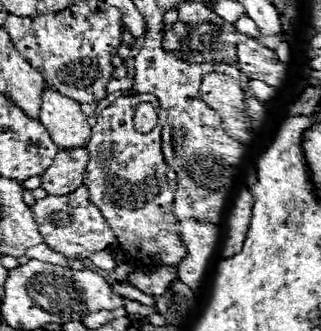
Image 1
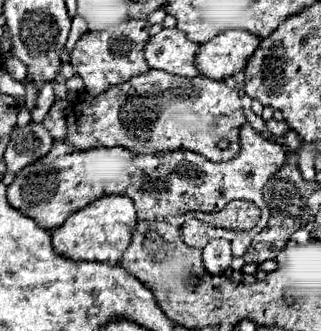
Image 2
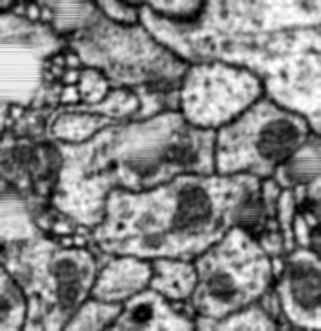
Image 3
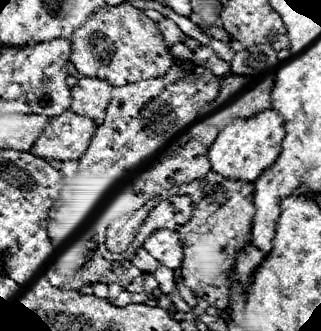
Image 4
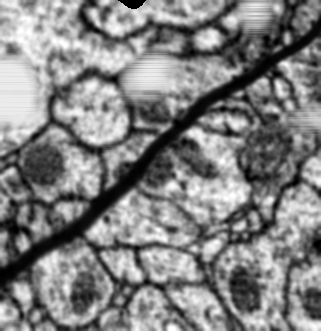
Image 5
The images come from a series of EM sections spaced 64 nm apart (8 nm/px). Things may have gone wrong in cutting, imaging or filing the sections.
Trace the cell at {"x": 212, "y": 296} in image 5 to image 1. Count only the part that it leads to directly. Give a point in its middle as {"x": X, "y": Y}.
{"x": 7, "y": 72}

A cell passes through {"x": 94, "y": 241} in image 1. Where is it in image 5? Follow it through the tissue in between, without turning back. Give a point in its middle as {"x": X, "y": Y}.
{"x": 66, "y": 278}

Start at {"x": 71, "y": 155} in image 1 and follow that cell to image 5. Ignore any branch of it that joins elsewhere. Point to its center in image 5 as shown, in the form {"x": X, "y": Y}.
{"x": 123, "y": 267}

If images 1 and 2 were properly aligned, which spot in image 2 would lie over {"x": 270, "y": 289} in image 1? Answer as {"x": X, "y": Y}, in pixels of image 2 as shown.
{"x": 20, "y": 294}

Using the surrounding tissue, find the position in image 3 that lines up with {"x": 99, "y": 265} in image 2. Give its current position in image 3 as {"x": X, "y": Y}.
{"x": 202, "y": 56}

